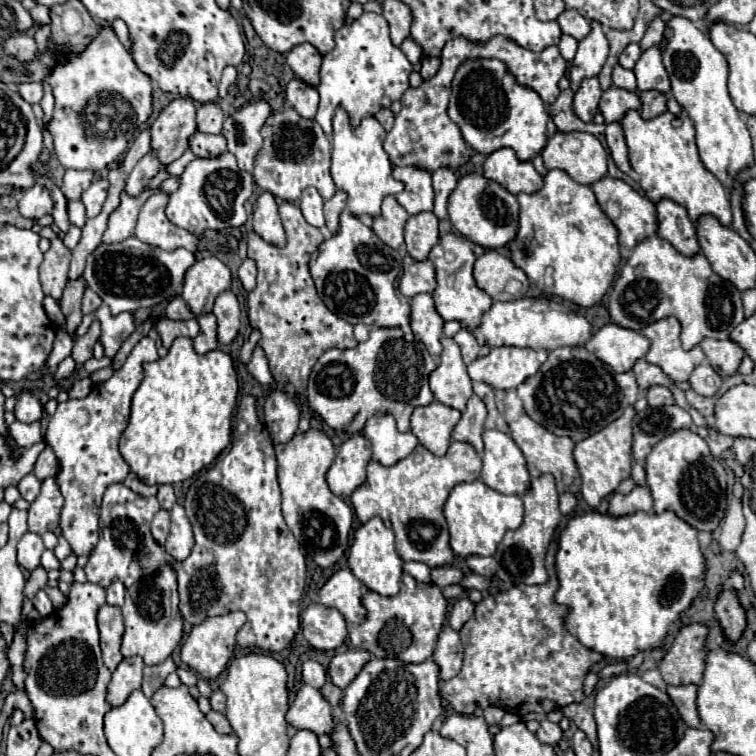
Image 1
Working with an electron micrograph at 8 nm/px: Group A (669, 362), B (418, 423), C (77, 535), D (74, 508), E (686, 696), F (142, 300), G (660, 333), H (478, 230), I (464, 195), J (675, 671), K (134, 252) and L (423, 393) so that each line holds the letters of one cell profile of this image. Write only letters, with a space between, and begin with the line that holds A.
A G
B
C D
E
F K
H I
J
L

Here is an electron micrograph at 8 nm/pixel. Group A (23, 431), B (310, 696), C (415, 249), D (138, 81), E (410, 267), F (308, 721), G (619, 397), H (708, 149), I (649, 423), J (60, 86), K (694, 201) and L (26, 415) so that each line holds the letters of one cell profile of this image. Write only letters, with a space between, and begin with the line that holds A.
A
B F
C
D J
E
G
H
I
K
L

